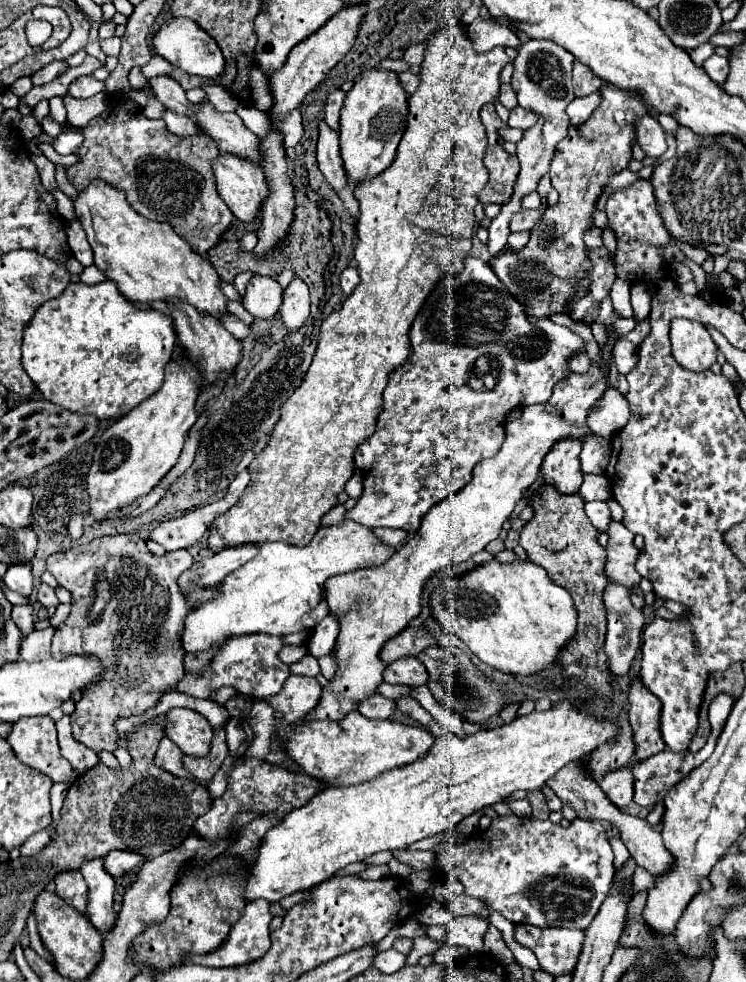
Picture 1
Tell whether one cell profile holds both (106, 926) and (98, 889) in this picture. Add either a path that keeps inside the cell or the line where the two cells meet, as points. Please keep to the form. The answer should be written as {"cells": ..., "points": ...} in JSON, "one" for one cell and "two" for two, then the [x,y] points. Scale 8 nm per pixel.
{"cells":"one","points":[[97,908]]}

